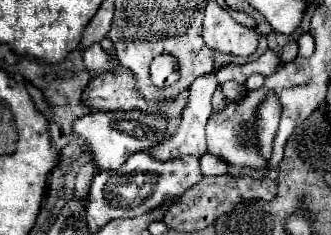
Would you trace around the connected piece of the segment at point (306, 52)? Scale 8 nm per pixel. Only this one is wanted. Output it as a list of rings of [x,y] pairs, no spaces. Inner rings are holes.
[[[306,32],[306,34],[300,34],[296,42],[298,42],[298,46],[300,46],[300,52],[298,52],[298,54],[300,54],[302,58],[308,58],[308,56],[314,54],[314,38],[312,38],[312,34],[308,34],[308,32]]]

